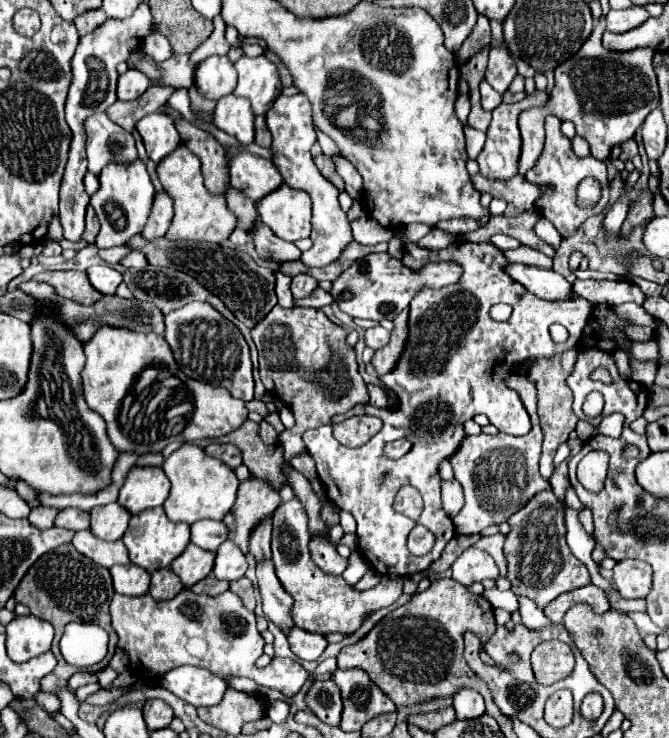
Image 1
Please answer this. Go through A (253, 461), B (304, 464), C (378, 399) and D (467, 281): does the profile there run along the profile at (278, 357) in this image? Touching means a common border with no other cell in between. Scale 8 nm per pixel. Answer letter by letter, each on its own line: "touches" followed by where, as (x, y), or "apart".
A: touches (283, 449)
B: touches (298, 453)
C: touches (367, 392)
D: touches (327, 422)

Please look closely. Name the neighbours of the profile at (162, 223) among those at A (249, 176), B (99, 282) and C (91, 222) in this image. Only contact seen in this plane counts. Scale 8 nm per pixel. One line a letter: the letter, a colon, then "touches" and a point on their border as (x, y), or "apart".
A: apart
B: apart
C: apart

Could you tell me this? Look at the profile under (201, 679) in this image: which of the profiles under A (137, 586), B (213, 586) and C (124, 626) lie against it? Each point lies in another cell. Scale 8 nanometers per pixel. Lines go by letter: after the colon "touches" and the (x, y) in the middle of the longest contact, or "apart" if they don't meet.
A: apart
B: apart
C: touches (196, 666)

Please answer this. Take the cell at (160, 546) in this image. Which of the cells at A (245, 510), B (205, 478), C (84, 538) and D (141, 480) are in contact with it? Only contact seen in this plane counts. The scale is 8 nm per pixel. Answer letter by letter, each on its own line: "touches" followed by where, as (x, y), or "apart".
A: apart
B: touches (171, 520)
C: touches (126, 550)
D: touches (146, 509)

